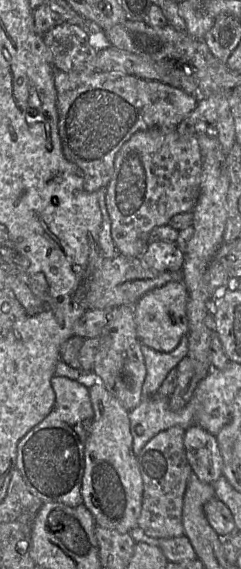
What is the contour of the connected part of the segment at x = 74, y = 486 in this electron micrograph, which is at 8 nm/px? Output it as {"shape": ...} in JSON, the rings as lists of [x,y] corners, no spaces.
{"shape":[[[55,374],[51,386],[55,393],[54,407],[18,442],[16,468],[29,491],[42,503],[60,502],[75,507],[83,503],[84,446],[94,411],[88,387],[77,380]]]}

